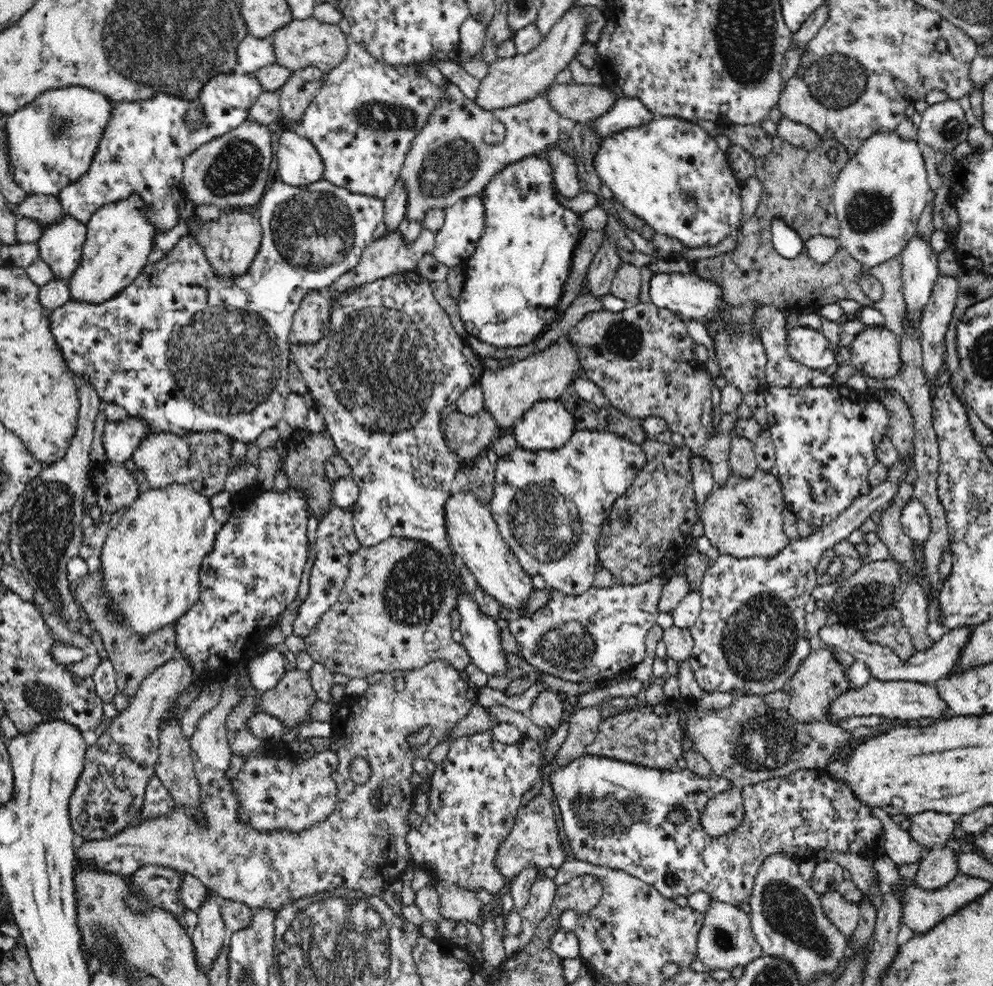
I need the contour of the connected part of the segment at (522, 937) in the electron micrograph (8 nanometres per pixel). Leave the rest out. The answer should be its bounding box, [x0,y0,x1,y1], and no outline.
[503,877,557,958]

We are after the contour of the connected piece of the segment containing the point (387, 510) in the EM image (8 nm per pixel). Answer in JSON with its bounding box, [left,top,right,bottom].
[291,270,484,576]

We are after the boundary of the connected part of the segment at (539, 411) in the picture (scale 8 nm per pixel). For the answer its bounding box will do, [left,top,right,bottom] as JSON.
[513,400,575,450]

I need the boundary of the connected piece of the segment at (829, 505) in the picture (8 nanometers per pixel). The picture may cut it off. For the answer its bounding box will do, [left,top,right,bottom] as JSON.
[762,384,888,529]

